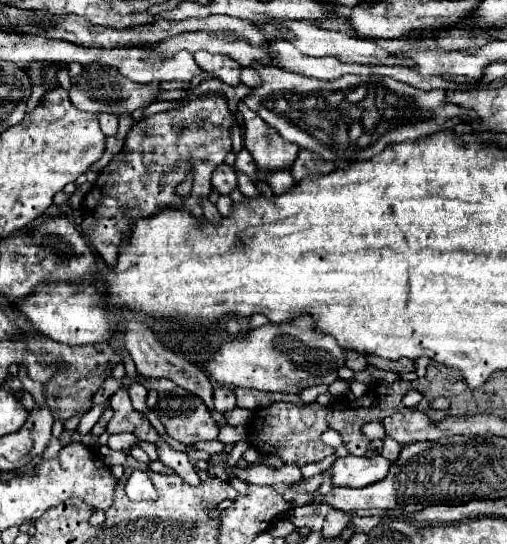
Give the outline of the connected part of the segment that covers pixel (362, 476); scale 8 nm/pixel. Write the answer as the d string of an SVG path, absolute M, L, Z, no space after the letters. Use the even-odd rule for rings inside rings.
M346 455L336 459L330 467L332 471L332 485L334 487L368 487L368 483L376 483L384 479L392 461L374 455L374 457L354 457Z

